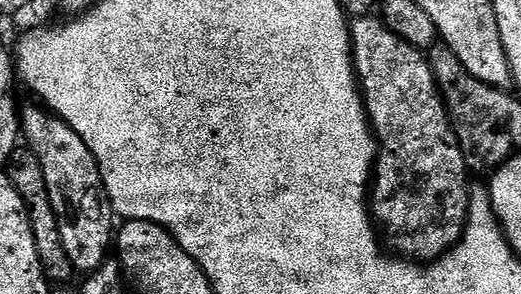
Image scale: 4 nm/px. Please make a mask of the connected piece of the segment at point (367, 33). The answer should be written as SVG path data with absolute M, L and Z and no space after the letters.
M367 17L353 20L349 24L350 29L350 53L354 57L354 74L358 77L358 85L362 92L362 101L366 104L366 118L373 130L374 138L378 145L378 158L374 161L374 174L372 182L368 188L368 206L373 218L377 220L380 227L380 235L385 246L393 254L411 261L417 261L423 265L445 255L460 241L460 237L466 228L466 214L470 212L470 188L471 184L466 183L468 168L464 161L464 153L458 144L458 138L454 132L454 127L450 124L450 114L446 111L446 104L442 102L442 95L438 92L438 86L434 80L434 74L430 68L430 60L418 48L408 45L392 29L388 29L386 24L378 17Z

